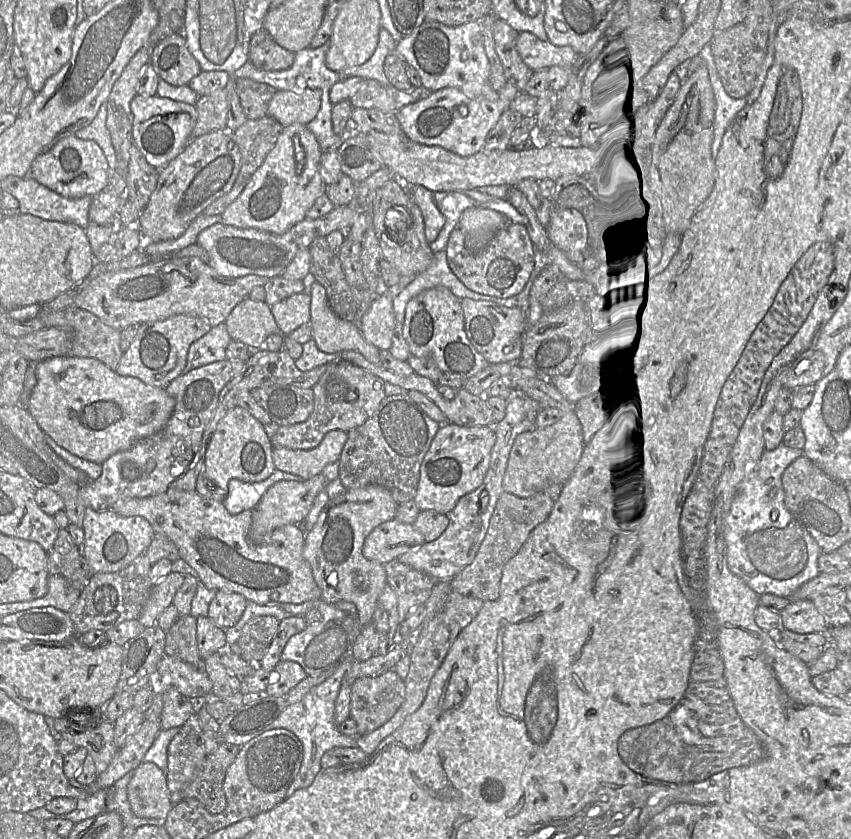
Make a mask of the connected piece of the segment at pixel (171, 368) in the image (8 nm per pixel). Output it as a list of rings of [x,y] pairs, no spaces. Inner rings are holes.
[[[179,314],[163,320],[142,323],[130,347],[116,368],[118,374],[139,378],[148,385],[166,387],[182,374],[190,345],[211,329],[203,318]]]

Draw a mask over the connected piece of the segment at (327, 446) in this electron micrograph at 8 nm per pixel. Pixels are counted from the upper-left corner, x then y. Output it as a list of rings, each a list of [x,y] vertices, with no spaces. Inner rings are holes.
[[[336,429],[327,432],[320,444],[312,449],[274,448],[275,467],[302,479],[311,478],[322,473],[327,465],[339,461],[347,439],[347,431]]]

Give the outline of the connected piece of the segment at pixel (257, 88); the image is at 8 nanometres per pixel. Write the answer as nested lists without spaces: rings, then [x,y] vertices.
[[[248,78],[236,79],[235,90],[246,117],[251,120],[268,115],[268,105],[277,91],[266,83]]]

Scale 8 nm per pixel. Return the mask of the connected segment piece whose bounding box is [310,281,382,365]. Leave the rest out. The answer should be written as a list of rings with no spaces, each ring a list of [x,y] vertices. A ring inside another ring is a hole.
[[[317,281],[311,285],[310,324],[312,339],[324,352],[355,350],[375,365],[382,365],[380,350],[367,342],[359,326],[337,316],[331,309],[326,289]]]

